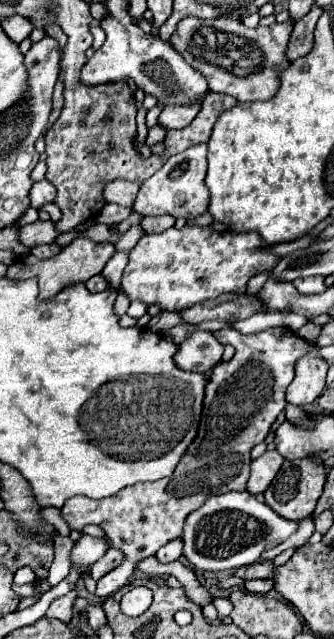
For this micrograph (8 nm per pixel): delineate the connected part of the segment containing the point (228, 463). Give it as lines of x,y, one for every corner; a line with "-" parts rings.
226,326
216,330
214,336
220,344
234,346
236,352
230,362
214,366
206,386
204,412
196,442
192,442
174,474
158,482
126,486
118,494
102,500
76,496
60,510
60,516
70,530
82,530
88,524
100,526
112,546
124,552
124,562
98,580
96,596
100,598
108,598
128,584
140,560
154,556
160,546
180,538
186,516
200,508
210,494
244,490
244,484
248,482
250,450
268,436
272,422
284,410
284,394
294,380
294,366
298,358
310,350
310,344
304,338
282,326
258,334
240,334
236,328

